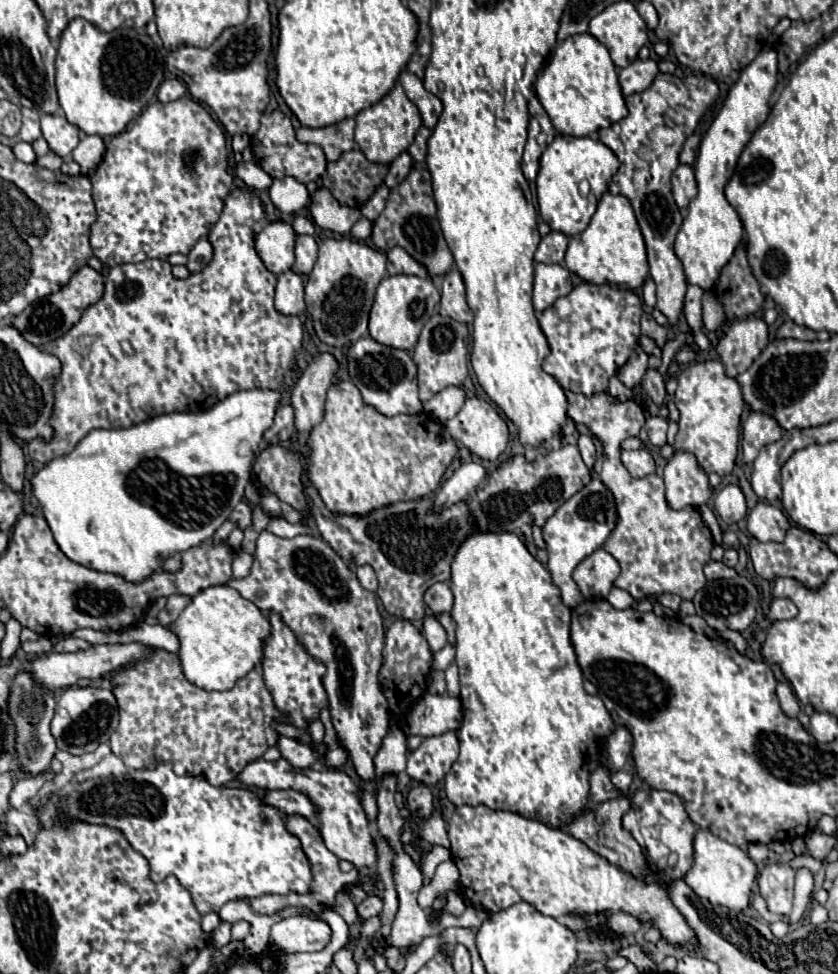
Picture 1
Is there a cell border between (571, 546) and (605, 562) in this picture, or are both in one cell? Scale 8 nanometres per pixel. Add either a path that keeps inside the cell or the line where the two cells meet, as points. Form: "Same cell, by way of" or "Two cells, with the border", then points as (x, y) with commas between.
Two cells, with the border (586, 600), (581, 595), (579, 589), (577, 589), (577, 584), (573, 581), (572, 574), (575, 567), (585, 557), (602, 548)

